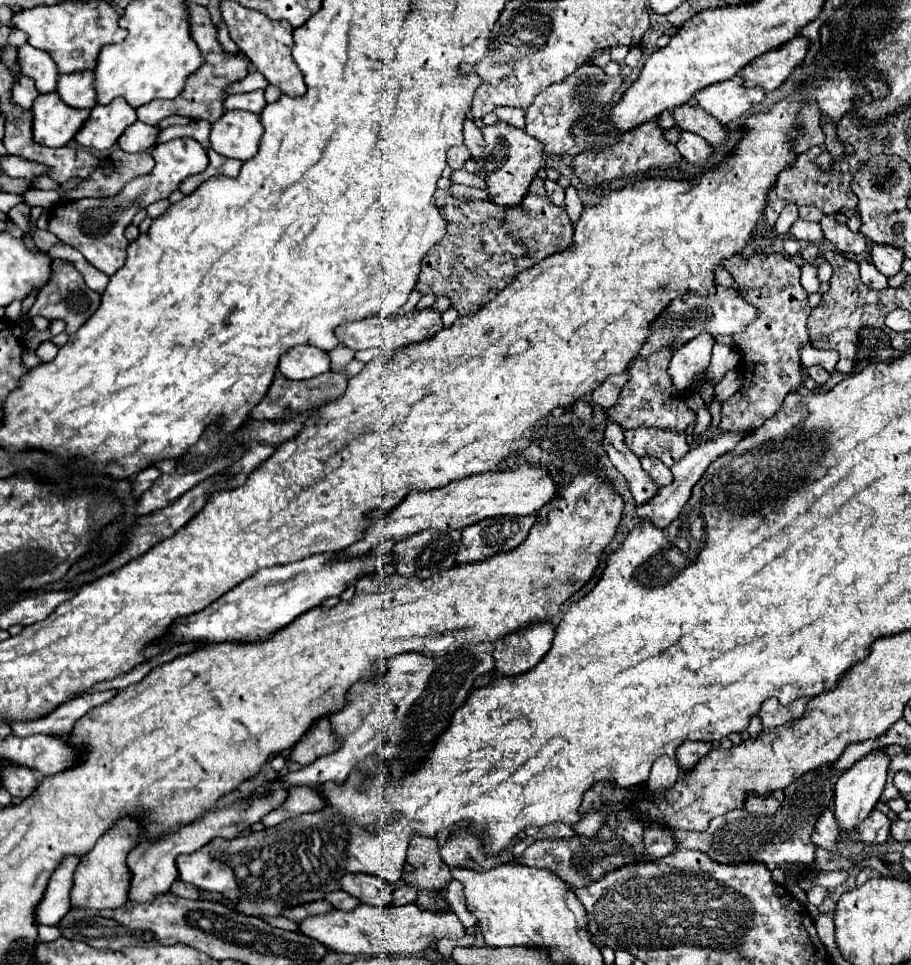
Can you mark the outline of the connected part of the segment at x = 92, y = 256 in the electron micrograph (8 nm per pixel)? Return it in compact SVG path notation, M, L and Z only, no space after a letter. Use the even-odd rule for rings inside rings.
M175 138L171 142L157 144L151 148L151 156L155 160L155 168L147 176L135 178L117 196L59 202L51 210L49 232L59 236L63 244L79 250L95 268L99 268L107 276L115 274L125 263L127 238L123 232L131 224L131 210L141 210L157 200L169 198L169 194L177 190L187 176L203 172L209 164L205 148L193 138Z

